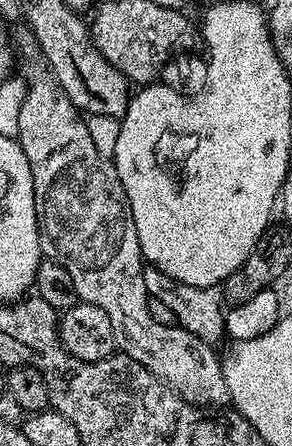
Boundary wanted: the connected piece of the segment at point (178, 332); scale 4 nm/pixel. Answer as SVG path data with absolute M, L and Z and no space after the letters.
M45 75L28 85L28 94L18 114L18 140L30 163L30 175L34 179L41 254L69 273L76 296L81 302L94 304L106 311L113 327L116 348L123 356L142 363L146 371L163 381L183 401L203 403L208 407L223 406L229 400L229 395L218 353L216 357L217 350L179 325L163 325L150 316L149 296L144 282L146 262L140 254L134 215L126 199L126 191L118 179L118 171L109 158L98 155L94 139L90 139L87 120L74 107L74 103L70 103L68 96L51 76Z

